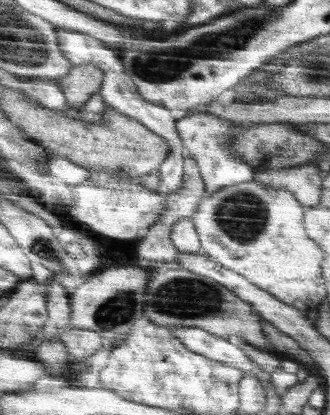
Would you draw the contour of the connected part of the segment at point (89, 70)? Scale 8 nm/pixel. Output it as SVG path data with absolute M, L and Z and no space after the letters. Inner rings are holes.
M73 64L69 75L57 81L66 96L67 107L80 109L92 93L100 91L102 77L102 71L94 65Z

